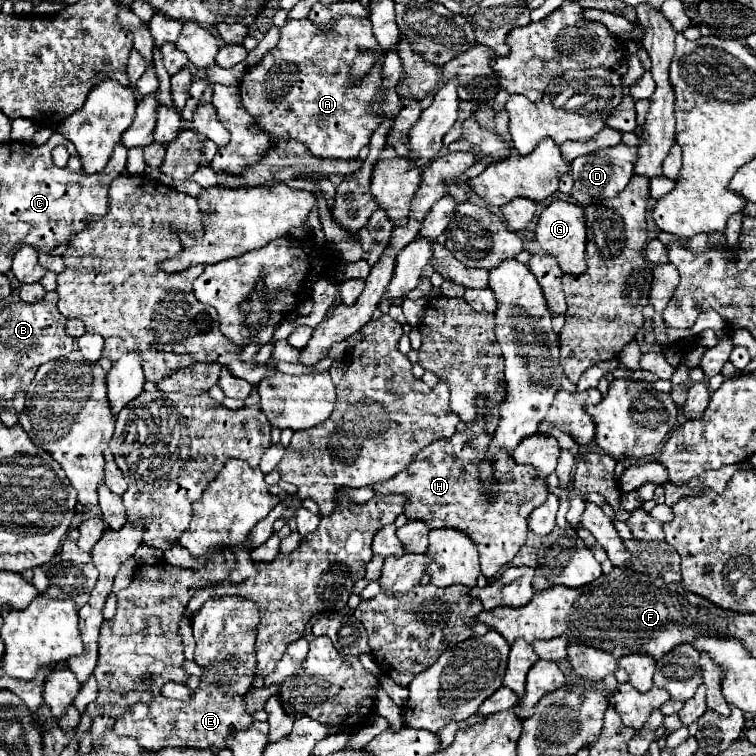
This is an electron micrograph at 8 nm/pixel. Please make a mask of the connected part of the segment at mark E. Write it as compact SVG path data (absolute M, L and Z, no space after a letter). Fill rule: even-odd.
M220 597L220 599L210 599L206 601L194 615L192 615L192 631L196 639L196 663L206 669L206 675L200 679L200 687L194 691L192 703L184 705L182 701L166 699L166 697L156 697L152 703L136 703L128 713L116 719L114 731L122 737L134 737L138 745L144 745L148 751L160 751L166 747L180 747L180 749L226 749L226 737L230 733L238 733L242 729L248 729L252 725L252 717L246 711L246 705L242 697L250 689L254 681L254 637L256 637L256 627L258 627L258 607L242 597ZM228 655L234 655L238 659L236 665L224 663Z

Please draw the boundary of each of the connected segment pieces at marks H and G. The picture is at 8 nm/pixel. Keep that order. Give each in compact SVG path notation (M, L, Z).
M478 397L478 419L474 423L460 423L454 437L446 439L446 441L434 441L432 445L428 445L426 449L422 449L416 455L416 461L404 469L402 473L394 475L390 481L378 481L372 485L376 495L404 495L406 497L406 505L404 505L404 515L408 519L422 519L426 521L428 529L442 529L442 527L454 527L468 533L474 543L478 545L480 551L480 567L482 567L482 575L492 579L500 573L500 569L510 563L514 559L514 555L518 553L518 549L524 545L526 541L526 533L528 533L528 515L534 507L538 507L542 501L546 501L548 497L548 489L544 479L534 479L536 471L532 465L518 465L512 461L512 457L508 457L504 451L500 455L494 457L494 477L500 477L494 481L492 485L492 493L486 499L486 495L478 493L474 489L474 477L478 473L478 463L488 455L488 445L492 441L492 435L498 427L498 407L488 409L486 401L482 397Z
M552 201L546 205L546 209L540 213L540 219L536 223L536 241L542 245L542 249L550 255L554 255L562 267L564 273L580 275L586 271L584 251L586 251L586 215L580 205L574 205L570 201Z

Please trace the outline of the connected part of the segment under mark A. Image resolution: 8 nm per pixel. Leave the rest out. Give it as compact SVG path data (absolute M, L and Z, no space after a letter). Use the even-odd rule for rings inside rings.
M340 17L334 31L324 35L318 27L314 27L308 19L288 19L288 23L280 29L280 43L262 57L260 63L252 65L240 83L242 103L248 113L254 115L254 123L250 125L252 133L262 133L272 141L304 141L304 145L318 159L358 159L358 151L368 145L372 133L382 123L382 117L370 113L374 103L384 101L384 85L382 85L382 61L386 51L380 51L378 41L374 41L374 31L368 19L360 17ZM360 53L372 53L374 65L364 79L352 83L350 65Z

